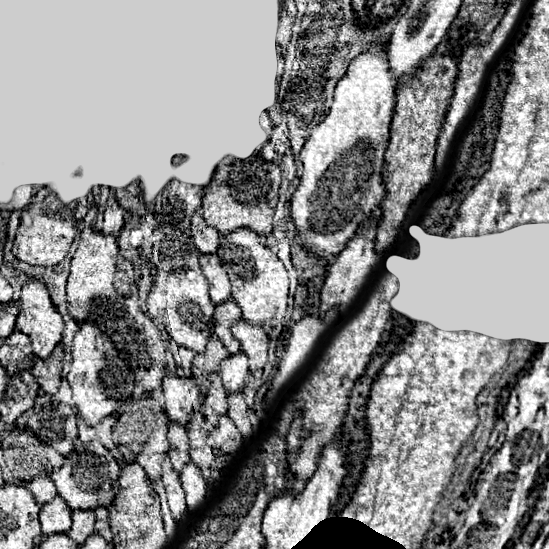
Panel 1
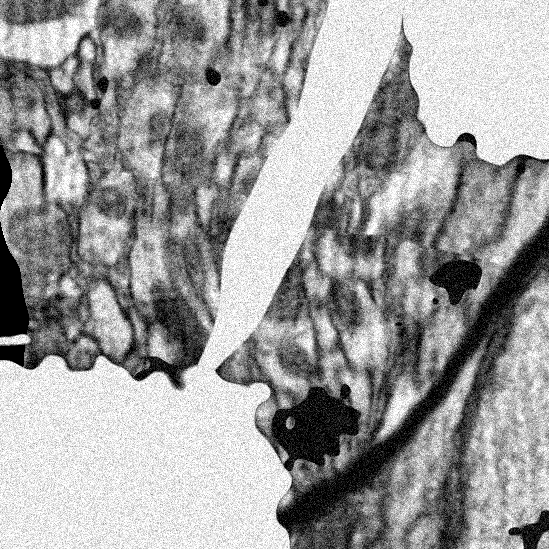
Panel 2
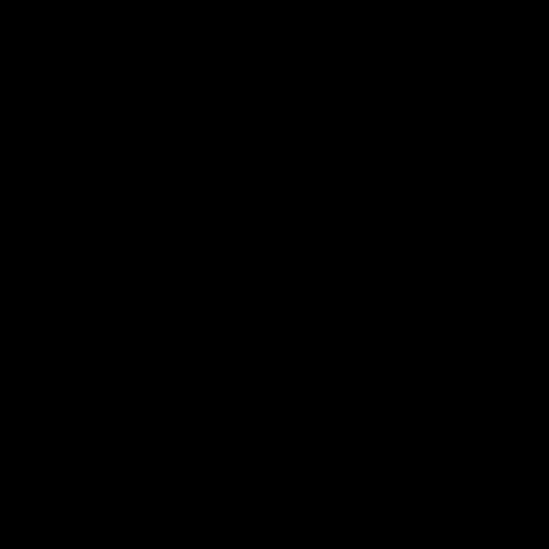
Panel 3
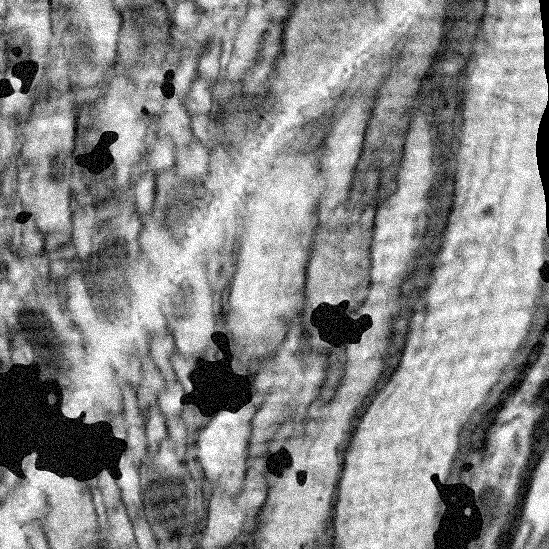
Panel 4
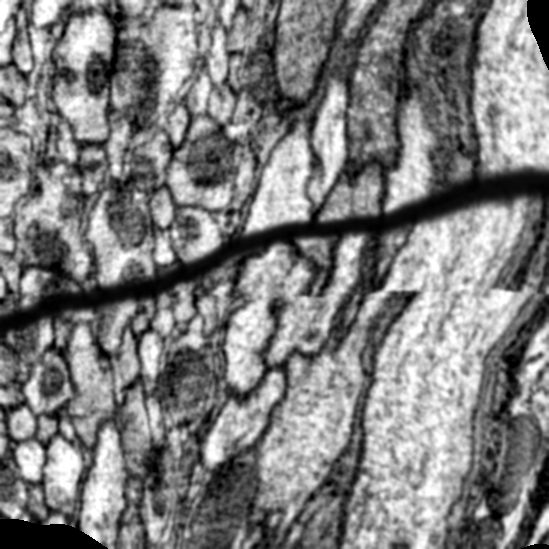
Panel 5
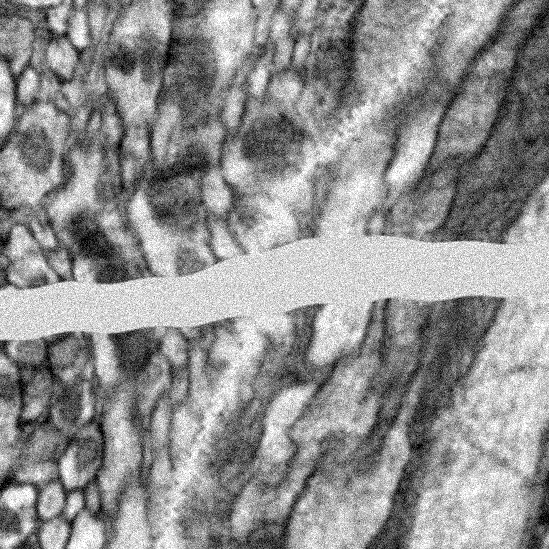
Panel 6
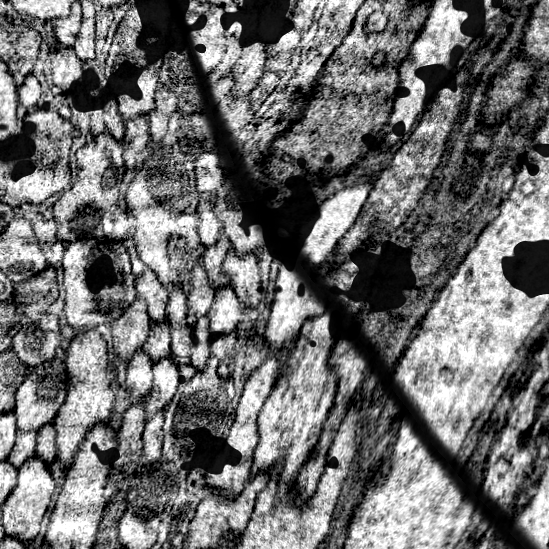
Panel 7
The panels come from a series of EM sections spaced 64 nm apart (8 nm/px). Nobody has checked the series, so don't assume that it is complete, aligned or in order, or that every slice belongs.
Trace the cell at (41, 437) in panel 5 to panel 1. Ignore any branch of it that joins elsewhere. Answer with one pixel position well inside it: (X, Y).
(83, 520)

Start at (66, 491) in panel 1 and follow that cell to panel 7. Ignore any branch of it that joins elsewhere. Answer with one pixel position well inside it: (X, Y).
(40, 399)

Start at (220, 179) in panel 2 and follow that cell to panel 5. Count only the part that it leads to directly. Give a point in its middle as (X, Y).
(177, 124)

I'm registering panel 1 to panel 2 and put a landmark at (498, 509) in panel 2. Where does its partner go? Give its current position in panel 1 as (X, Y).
(394, 460)

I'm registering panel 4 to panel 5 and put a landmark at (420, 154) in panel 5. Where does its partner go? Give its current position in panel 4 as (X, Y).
(412, 193)

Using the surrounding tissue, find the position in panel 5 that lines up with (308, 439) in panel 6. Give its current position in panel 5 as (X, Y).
(269, 361)

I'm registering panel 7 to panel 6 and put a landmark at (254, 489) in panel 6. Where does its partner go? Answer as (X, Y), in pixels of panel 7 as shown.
(221, 483)

